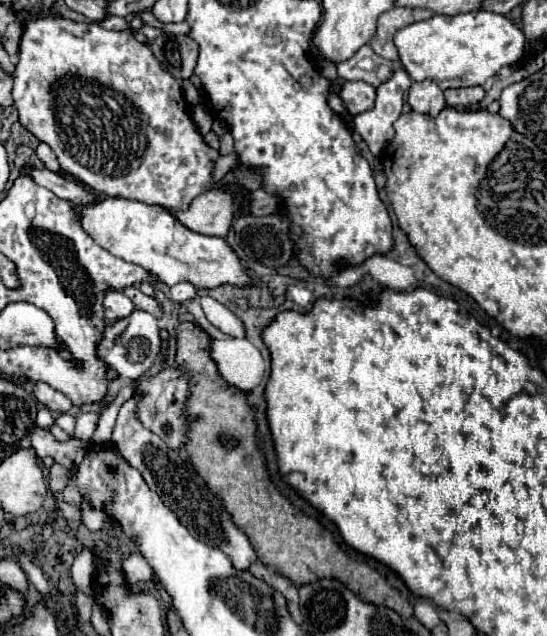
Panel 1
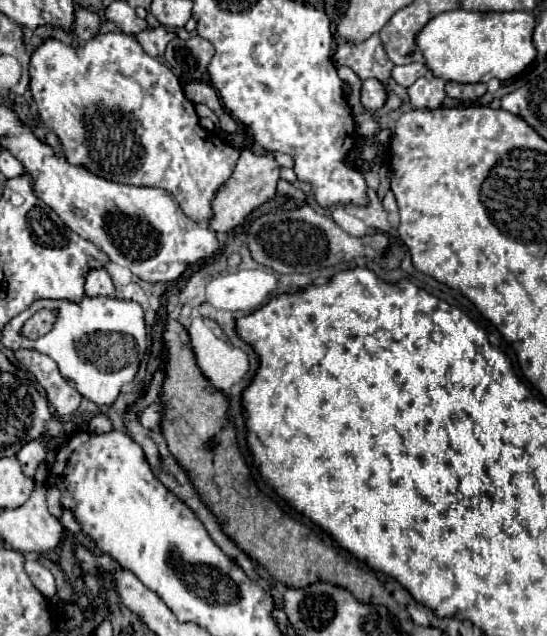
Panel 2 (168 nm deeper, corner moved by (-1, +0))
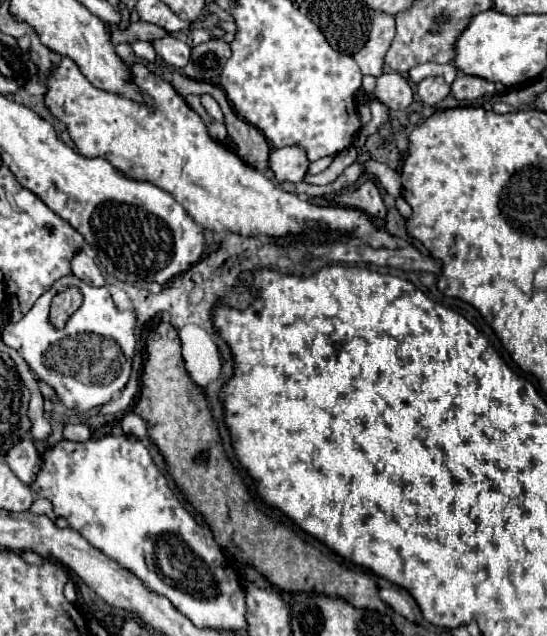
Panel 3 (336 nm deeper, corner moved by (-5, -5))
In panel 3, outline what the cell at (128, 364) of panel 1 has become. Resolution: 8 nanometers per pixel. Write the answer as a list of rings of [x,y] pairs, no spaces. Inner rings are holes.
[[[69,275],[55,281],[21,321],[5,327],[3,343],[13,347],[29,363],[33,373],[55,389],[67,407],[73,407],[75,401],[79,411],[87,411],[109,403],[111,397],[127,385],[137,345],[135,325],[137,313],[133,309],[119,311],[107,287],[87,287],[81,279]],[[67,287],[79,287],[83,305],[71,315],[63,331],[55,331],[47,321],[49,303],[51,297]]]

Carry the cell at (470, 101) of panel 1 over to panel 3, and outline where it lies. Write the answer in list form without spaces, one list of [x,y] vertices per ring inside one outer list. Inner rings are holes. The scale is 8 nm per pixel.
[[[457,75],[457,79],[451,85],[451,95],[459,101],[473,101],[493,93],[495,93],[495,85],[491,81],[475,79],[471,75]]]

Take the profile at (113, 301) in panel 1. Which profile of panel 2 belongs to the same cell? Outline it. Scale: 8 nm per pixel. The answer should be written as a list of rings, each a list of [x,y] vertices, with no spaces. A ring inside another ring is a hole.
[[[93,268],[85,276],[85,294],[89,296],[115,296],[115,286],[111,276],[103,268]]]

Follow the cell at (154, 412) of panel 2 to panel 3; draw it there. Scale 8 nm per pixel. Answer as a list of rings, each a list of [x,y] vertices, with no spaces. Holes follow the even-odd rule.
[[[133,411],[123,417],[121,427],[123,427],[123,433],[133,437],[133,439],[143,439],[147,435],[147,423]]]

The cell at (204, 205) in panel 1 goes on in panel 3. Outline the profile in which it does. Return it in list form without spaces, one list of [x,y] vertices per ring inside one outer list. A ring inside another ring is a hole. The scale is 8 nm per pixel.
[[[299,147],[273,149],[269,155],[269,169],[273,173],[273,183],[281,185],[285,181],[299,183],[307,171],[309,159],[299,151]]]

